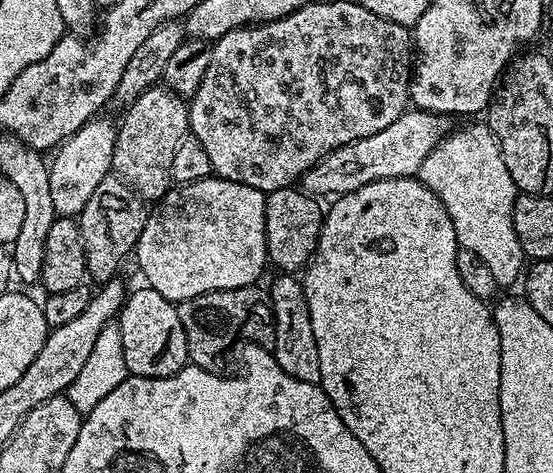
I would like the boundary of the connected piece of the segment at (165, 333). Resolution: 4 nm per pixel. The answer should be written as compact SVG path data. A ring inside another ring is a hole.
M142 286L130 293L119 311L117 323L121 330L121 346L125 346L125 366L133 376L161 378L188 367L185 330L181 326L179 309L157 290Z

